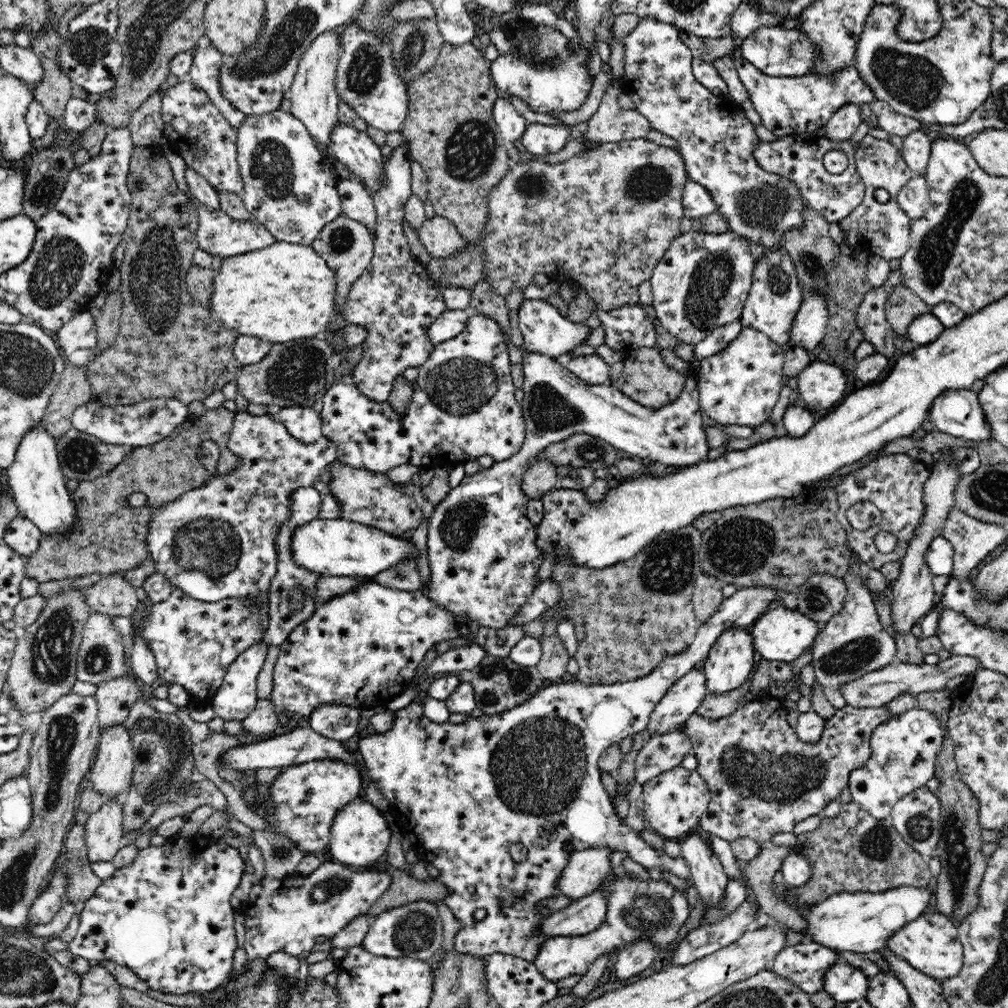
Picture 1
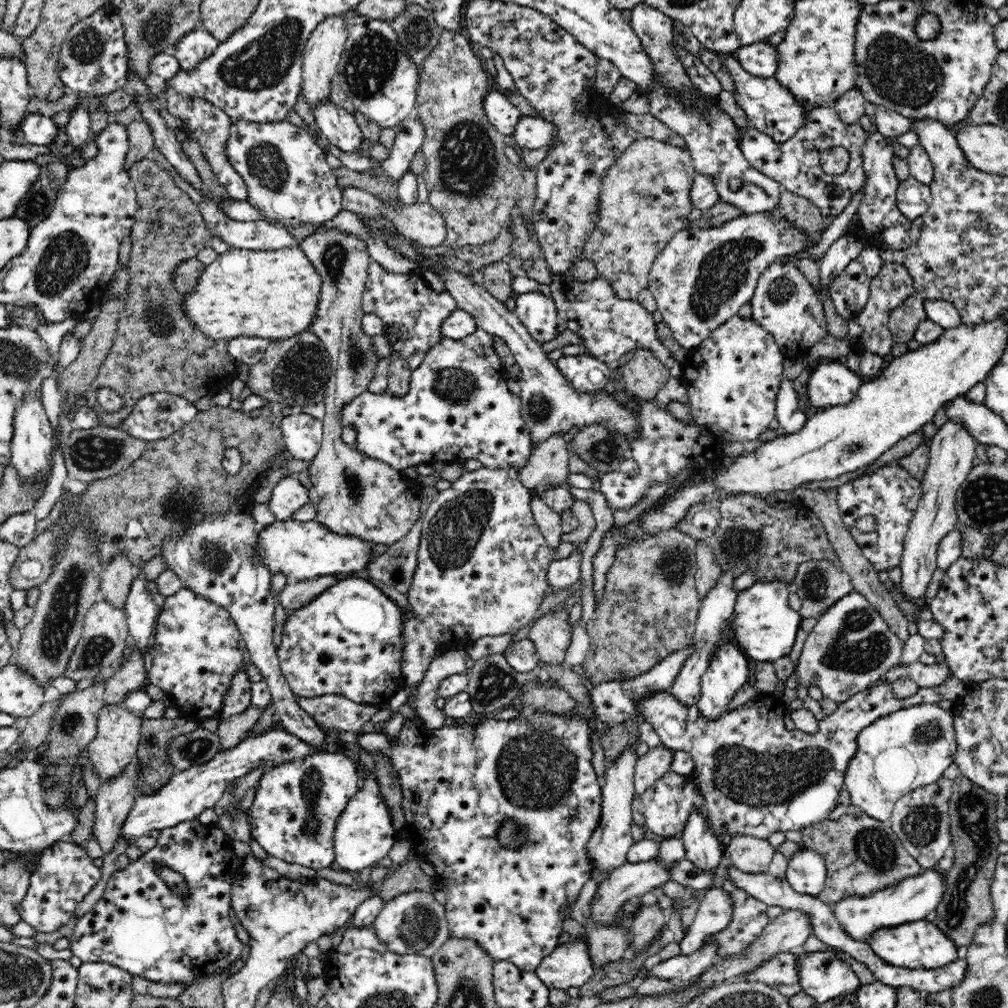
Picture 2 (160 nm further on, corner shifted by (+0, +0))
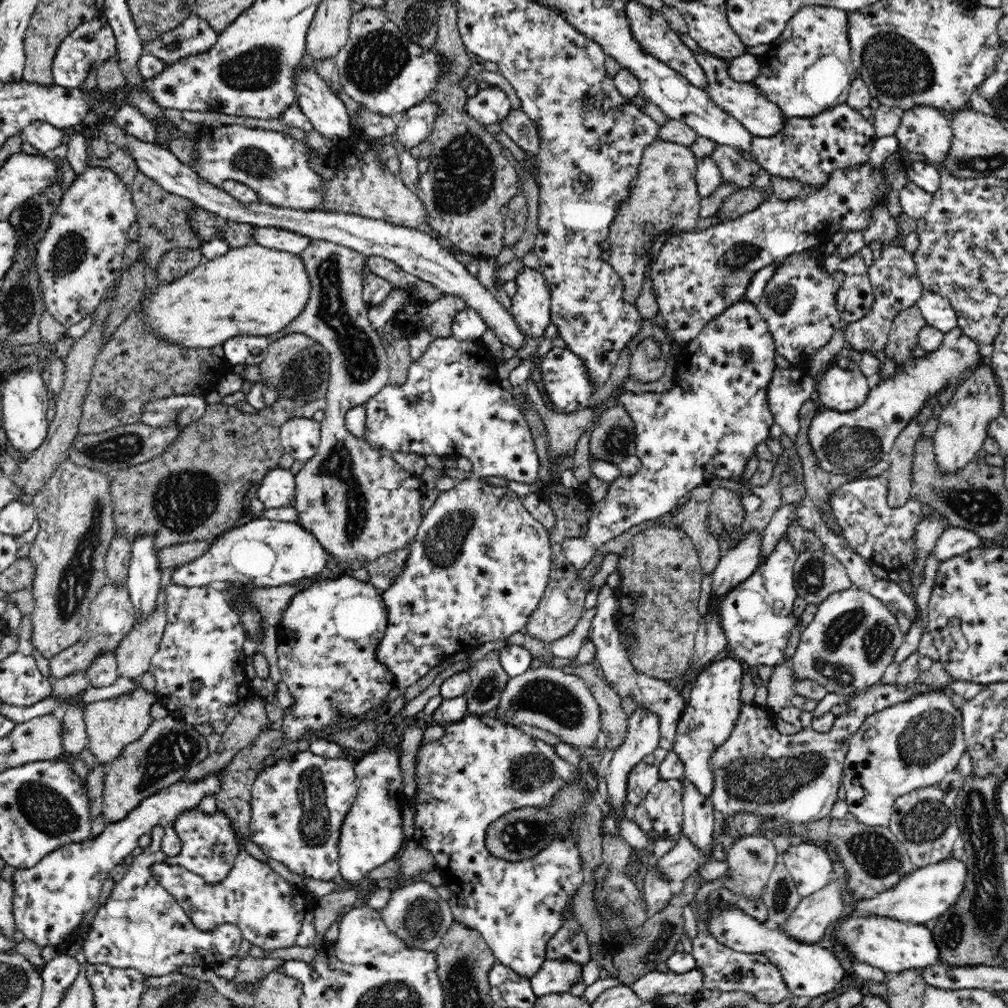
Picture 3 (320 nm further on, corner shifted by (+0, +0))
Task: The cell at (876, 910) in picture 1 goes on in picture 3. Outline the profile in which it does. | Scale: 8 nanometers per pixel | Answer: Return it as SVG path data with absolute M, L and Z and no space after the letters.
M950 856L940 862L928 864L924 868L917 867L894 888L885 890L871 899L857 901L855 911L860 914L889 916L902 922L924 924L942 916L946 910L957 903L966 879L967 866L963 858L956 859Z

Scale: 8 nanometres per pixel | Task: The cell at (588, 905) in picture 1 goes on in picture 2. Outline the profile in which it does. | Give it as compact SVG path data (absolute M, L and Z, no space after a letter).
M680 836L670 837L659 844L659 854L654 860L635 863L626 861L622 866L613 869L609 879L604 881L596 891L591 906L592 918L595 918L596 922L612 922L618 908L626 901L638 900L646 892L666 884L671 879L671 868L682 859L686 859L683 841Z

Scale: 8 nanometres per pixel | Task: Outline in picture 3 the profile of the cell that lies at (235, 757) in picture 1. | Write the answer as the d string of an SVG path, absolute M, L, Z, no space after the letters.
M221 771L193 783L178 781L162 792L143 800L122 820L108 823L99 836L80 843L62 845L32 868L16 869L12 879L12 915L15 930L20 931L24 938L40 948L63 948L72 945L78 931L76 928L82 924L84 914L99 906L100 890L102 884L110 877L109 872L138 846L138 839L142 834L161 824L165 830L160 842L160 851L168 857L180 853L182 841L172 828L172 820L180 812L199 806L202 796L216 795L216 792L220 792L220 773Z

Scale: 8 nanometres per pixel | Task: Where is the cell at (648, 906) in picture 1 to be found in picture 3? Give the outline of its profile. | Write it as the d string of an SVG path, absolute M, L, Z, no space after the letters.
M546 959L540 970L529 978L532 991L537 997L569 992L571 986L582 980L582 965L574 961Z

